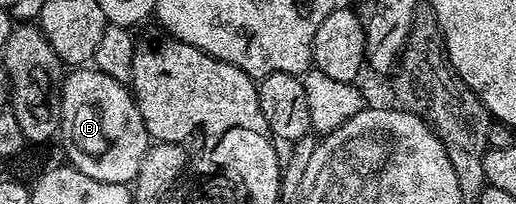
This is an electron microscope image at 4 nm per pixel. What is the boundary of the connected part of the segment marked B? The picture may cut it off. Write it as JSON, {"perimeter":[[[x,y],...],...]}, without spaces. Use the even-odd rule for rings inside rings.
{"perimeter":[[[74,69],[62,80],[62,125],[60,140],[66,146],[69,166],[96,181],[109,183],[133,184],[140,173],[146,151],[152,146],[144,117],[140,117],[138,102],[133,97],[131,88],[123,80],[113,79],[108,73],[97,69]]]}

